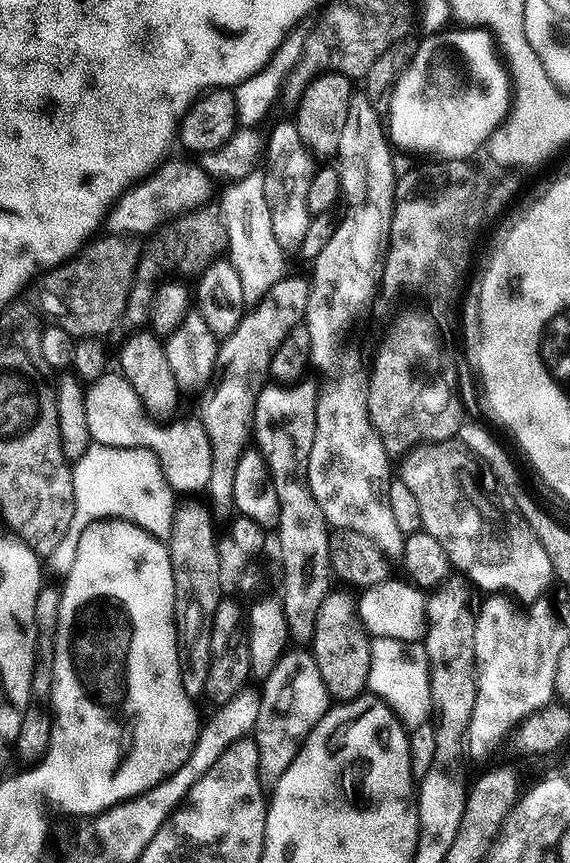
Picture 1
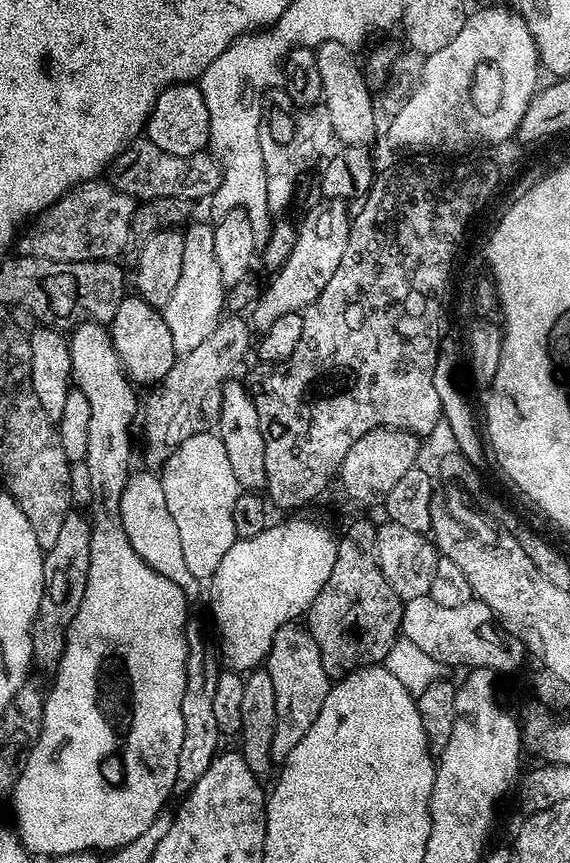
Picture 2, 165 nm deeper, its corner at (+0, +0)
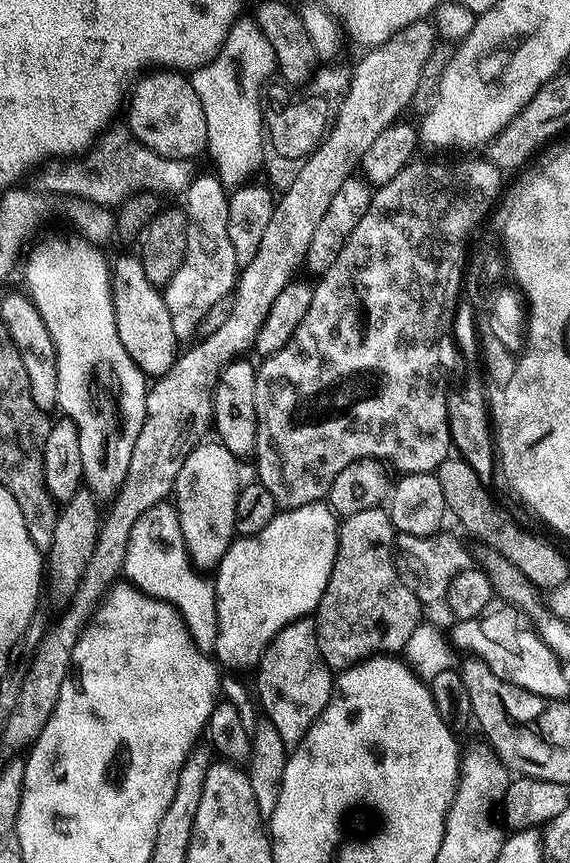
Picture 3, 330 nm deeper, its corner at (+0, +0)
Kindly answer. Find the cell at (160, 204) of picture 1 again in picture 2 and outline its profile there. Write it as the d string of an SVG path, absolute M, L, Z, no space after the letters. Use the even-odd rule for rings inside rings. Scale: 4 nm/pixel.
M97 178L72 189L56 204L35 217L34 223L19 237L19 255L37 256L54 262L82 262L83 260L116 260L119 252L127 246L132 236L132 215L138 207L137 201L125 192L119 192L111 183Z

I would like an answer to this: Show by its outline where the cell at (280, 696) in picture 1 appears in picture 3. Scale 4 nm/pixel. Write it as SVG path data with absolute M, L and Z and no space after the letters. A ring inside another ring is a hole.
M303 618L290 622L286 627L278 630L276 637L266 646L261 654L259 663L254 668L256 673L256 696L264 707L267 723L274 726L278 738L289 750L302 742L306 730L320 717L322 710L334 695L334 672L322 658L316 641L316 622L312 618Z

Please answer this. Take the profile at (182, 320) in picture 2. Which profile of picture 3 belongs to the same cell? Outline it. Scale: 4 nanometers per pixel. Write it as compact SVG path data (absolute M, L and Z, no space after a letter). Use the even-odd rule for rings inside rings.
M193 175L190 186L182 193L182 207L188 216L186 254L182 266L168 284L163 285L166 310L170 310L170 323L174 325L177 341L186 342L199 331L202 317L214 302L228 300L238 279L238 265L234 246L230 246L228 233L229 193L217 176Z

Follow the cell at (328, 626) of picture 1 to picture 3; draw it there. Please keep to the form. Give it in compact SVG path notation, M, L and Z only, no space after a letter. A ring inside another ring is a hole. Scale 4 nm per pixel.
M380 506L358 510L358 514L350 514L339 521L333 569L325 593L314 611L318 650L328 667L333 670L353 668L371 656L403 653L406 642L410 642L410 634L414 634L414 630L422 622L420 599L410 590L410 586L406 586L400 574L396 551L397 535L387 511Z

